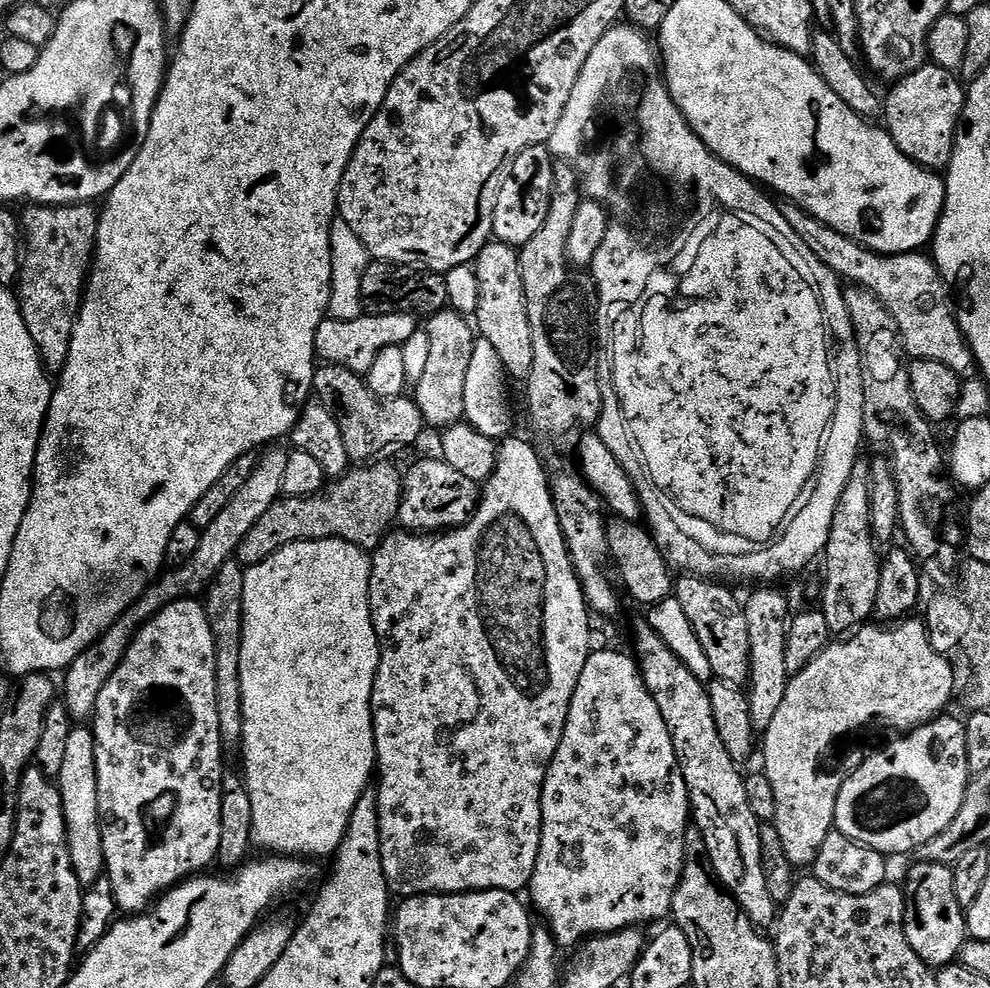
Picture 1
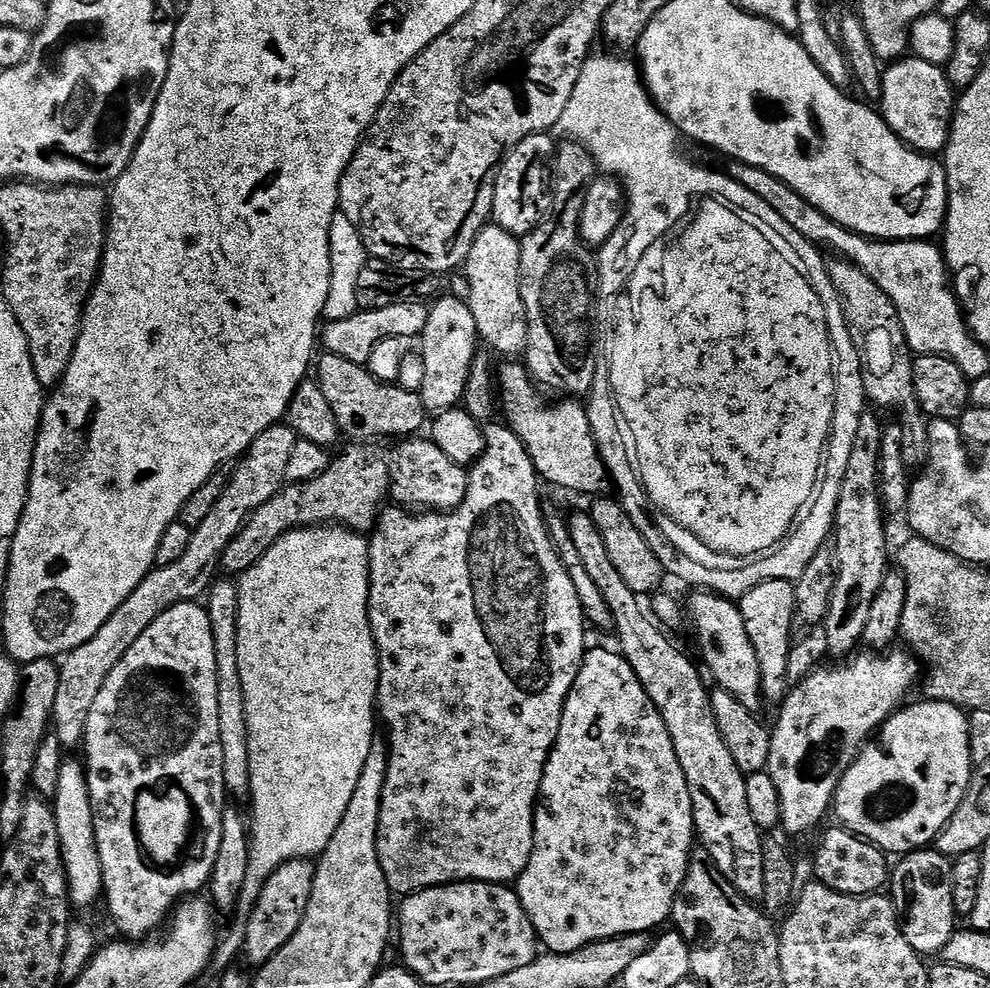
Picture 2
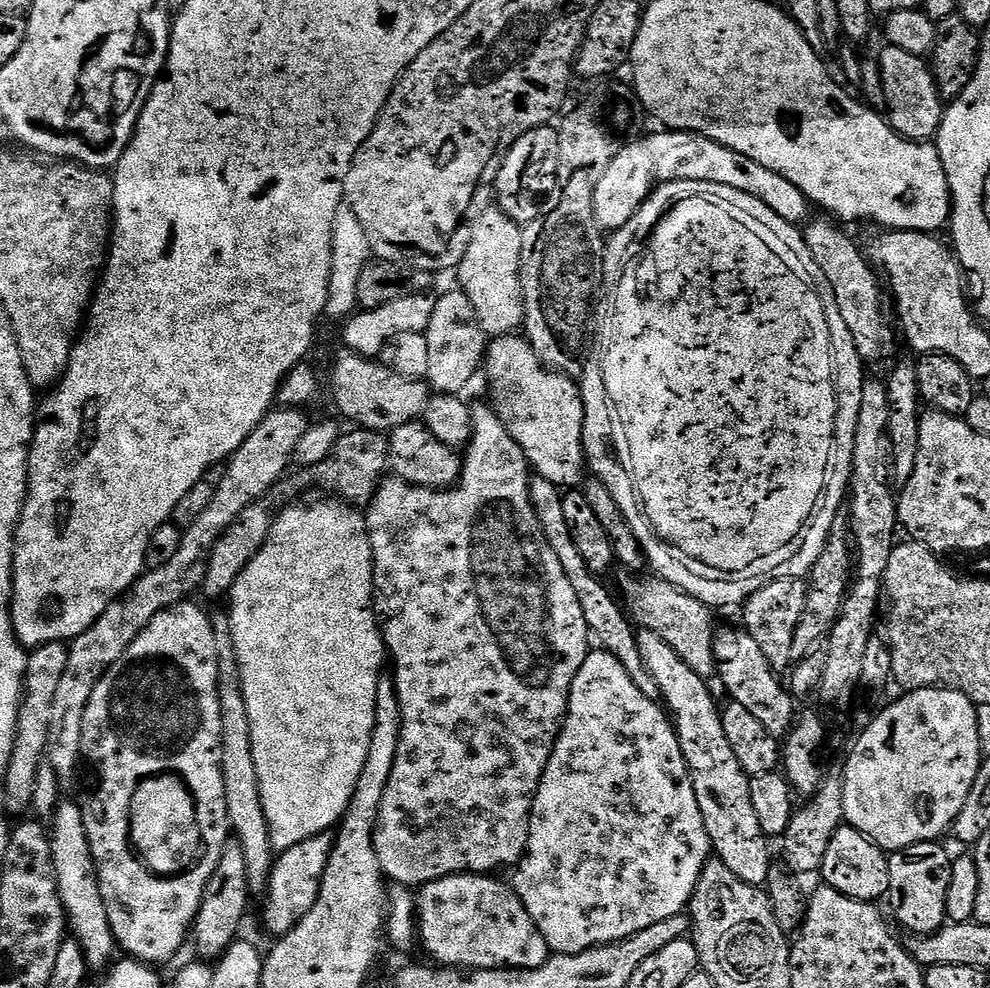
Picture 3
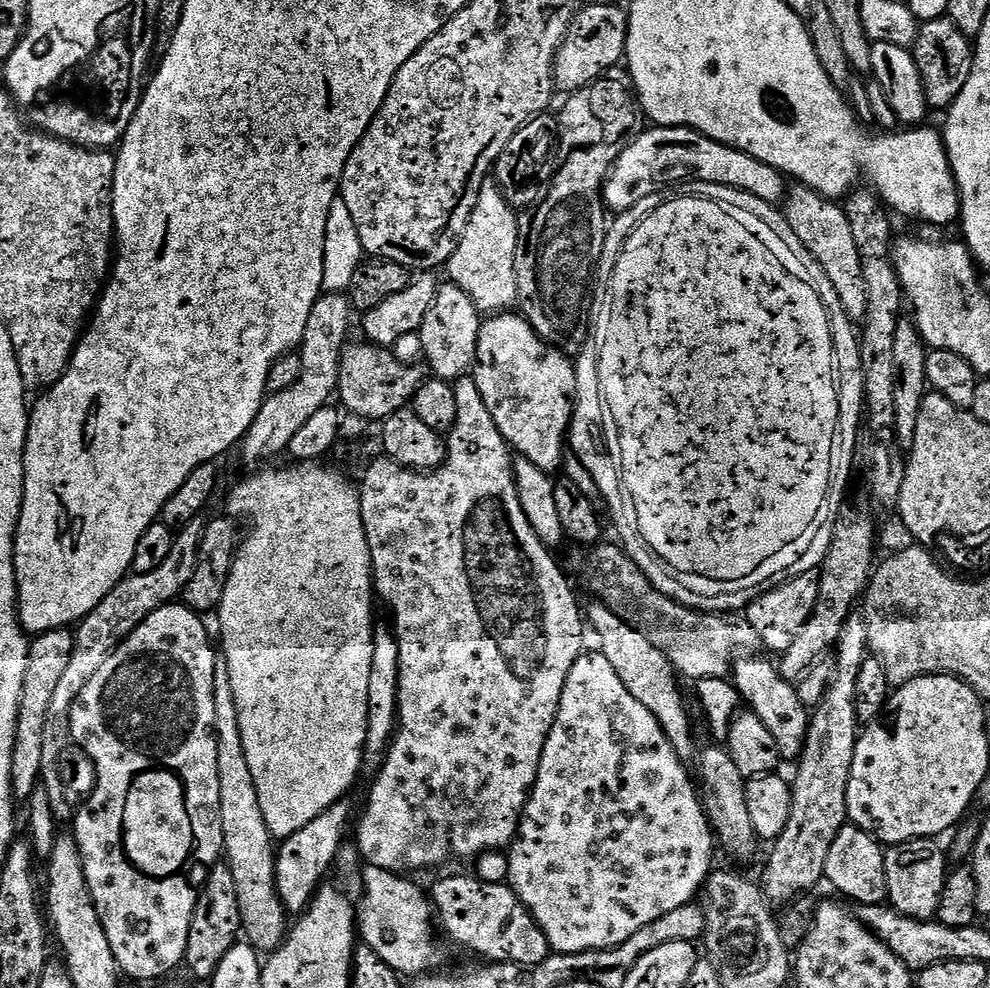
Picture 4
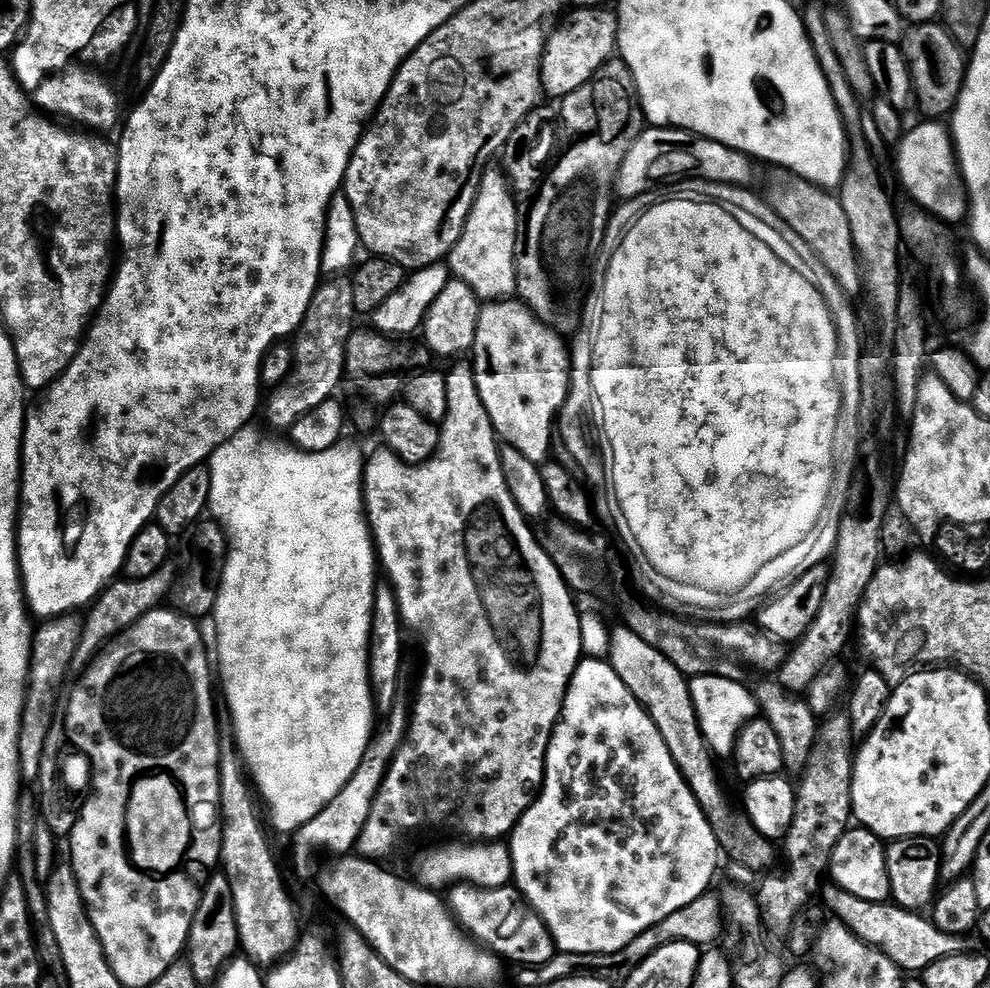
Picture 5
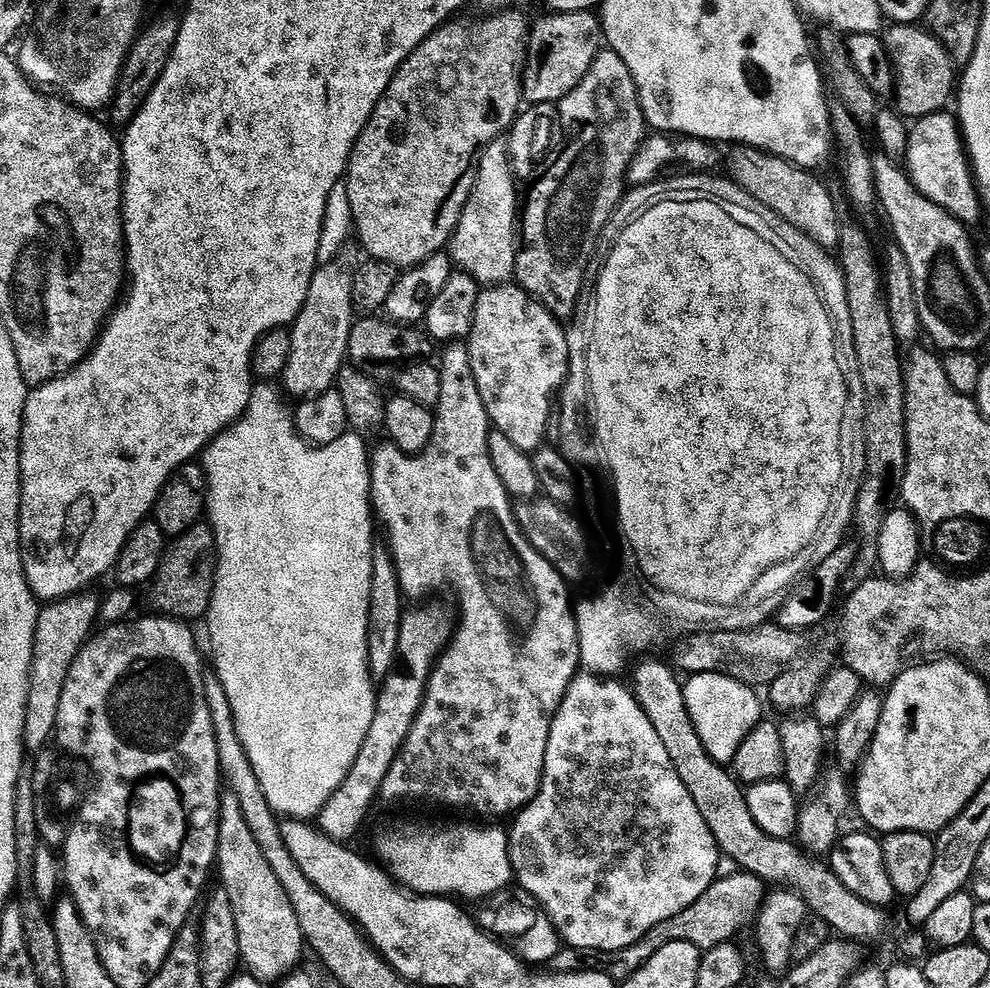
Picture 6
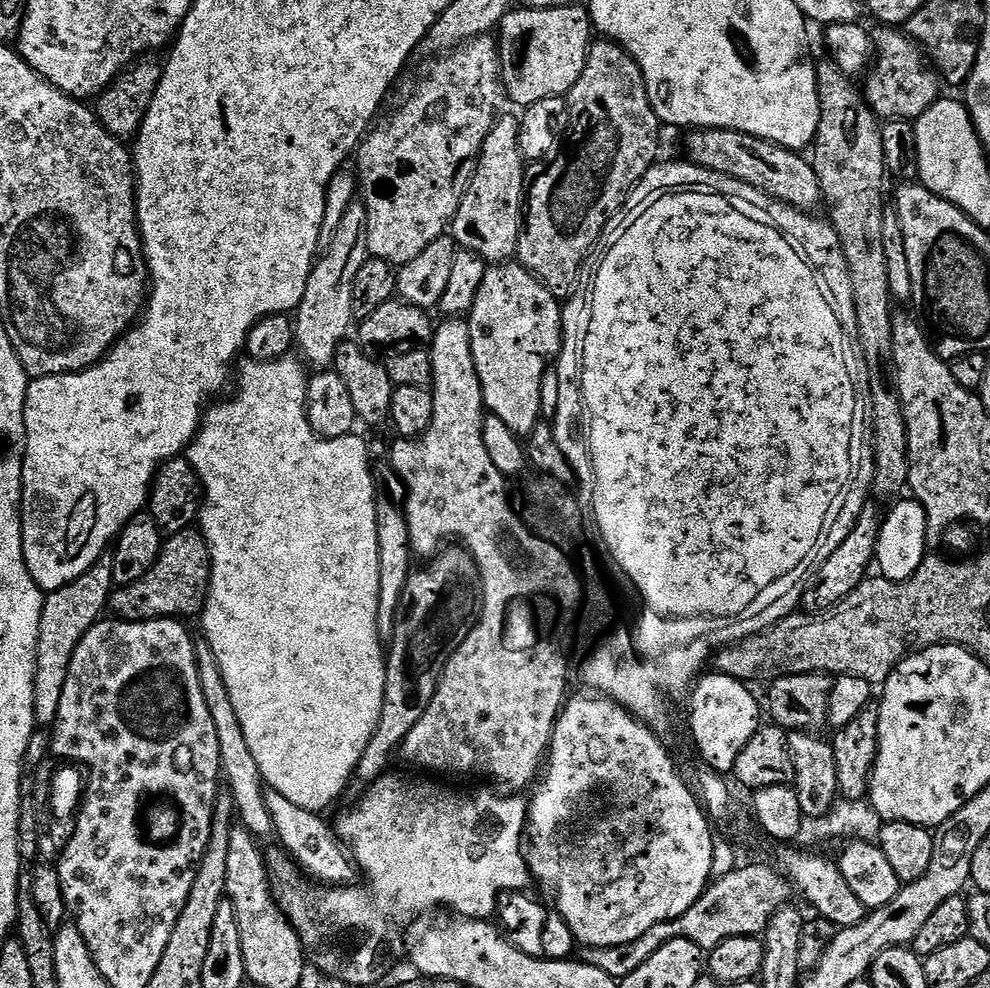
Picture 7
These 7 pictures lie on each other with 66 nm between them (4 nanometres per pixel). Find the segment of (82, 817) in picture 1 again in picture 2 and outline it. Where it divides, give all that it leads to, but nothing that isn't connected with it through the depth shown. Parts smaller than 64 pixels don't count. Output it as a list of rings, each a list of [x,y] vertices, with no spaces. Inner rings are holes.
[[[65,759],[62,774],[58,774],[58,790],[50,800],[54,822],[58,828],[58,846],[61,850],[64,877],[68,887],[68,903],[73,909],[88,908],[104,895],[102,858],[98,858],[88,773],[85,765],[79,759],[77,760]]]

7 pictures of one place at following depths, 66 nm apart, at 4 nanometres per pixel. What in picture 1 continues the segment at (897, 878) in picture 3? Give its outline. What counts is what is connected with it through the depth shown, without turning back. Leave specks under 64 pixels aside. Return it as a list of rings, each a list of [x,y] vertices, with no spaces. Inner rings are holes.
[[[919,862],[908,872],[906,892],[910,897],[910,915],[904,929],[914,954],[933,970],[953,963],[963,953],[969,939],[966,910],[958,902],[954,890],[954,871],[947,864]]]

